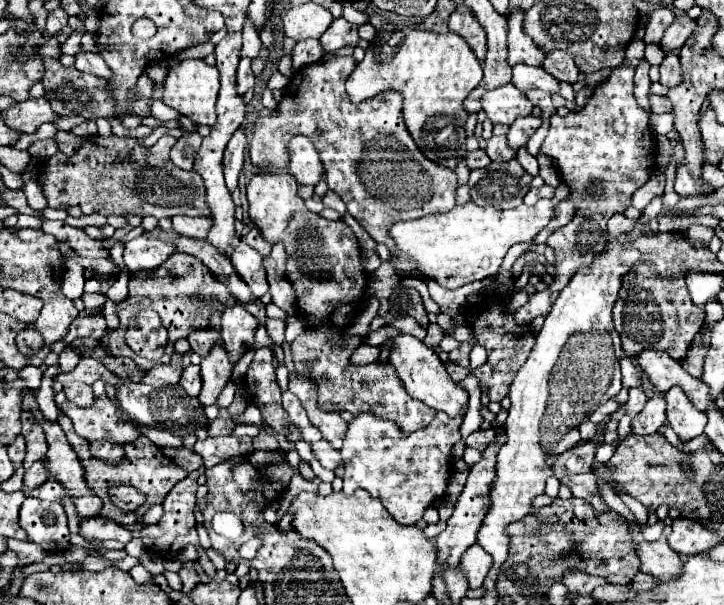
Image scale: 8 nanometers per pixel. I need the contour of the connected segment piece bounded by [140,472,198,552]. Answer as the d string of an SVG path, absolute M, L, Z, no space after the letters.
M192 472L184 482L178 482L164 500L164 516L154 526L144 526L140 530L140 538L146 544L146 548L152 552L178 552L186 548L188 544L198 546L198 532L196 532L196 520L194 520L194 506L196 506L196 488L198 488L198 472Z

